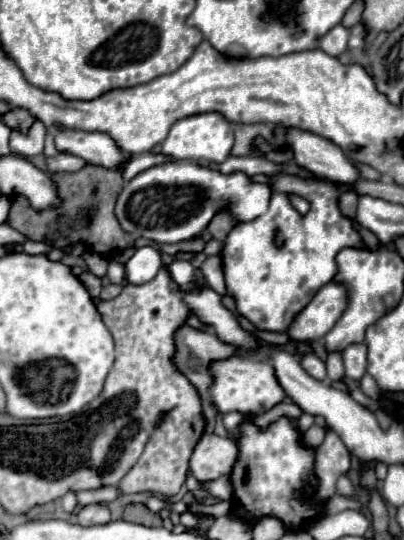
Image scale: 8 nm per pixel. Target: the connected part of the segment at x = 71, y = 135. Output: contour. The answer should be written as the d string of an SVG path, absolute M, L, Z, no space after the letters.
M59 130L55 134L57 150L75 154L91 166L101 166L107 170L121 170L129 156L117 146L117 142L103 132L83 132L83 130Z

